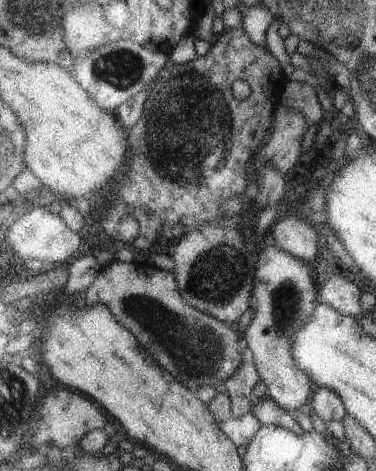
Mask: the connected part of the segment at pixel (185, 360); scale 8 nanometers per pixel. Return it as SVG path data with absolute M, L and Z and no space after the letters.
M115 259L80 296L87 304L109 305L113 314L153 350L153 356L164 368L194 391L229 380L243 364L239 344L242 336L237 325L223 322L189 304L173 272L148 262L128 263Z

